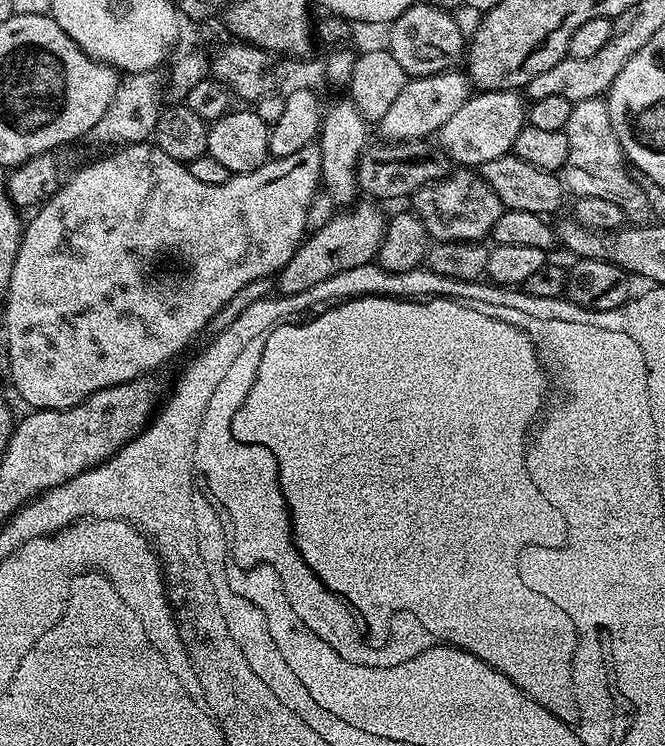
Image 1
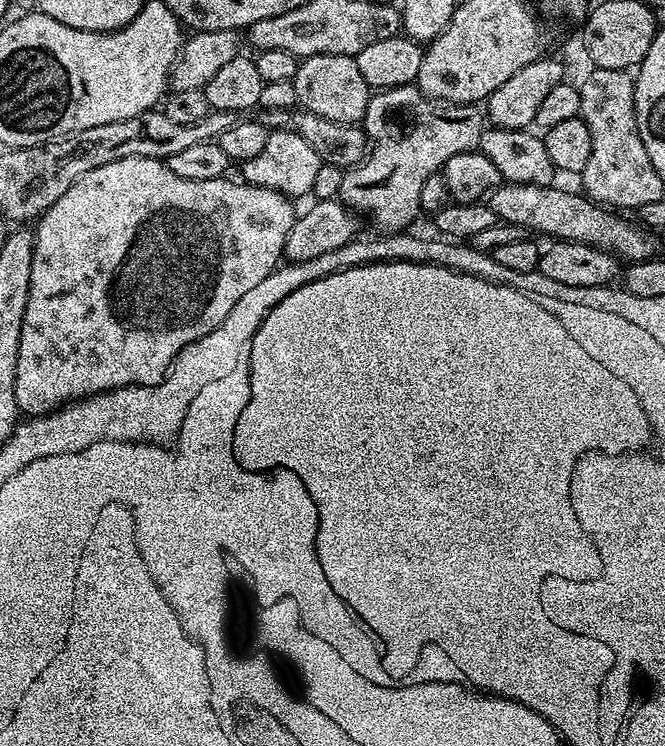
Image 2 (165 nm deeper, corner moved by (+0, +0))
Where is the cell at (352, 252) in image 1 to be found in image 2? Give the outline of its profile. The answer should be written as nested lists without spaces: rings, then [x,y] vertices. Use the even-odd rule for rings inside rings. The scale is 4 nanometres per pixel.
[[[403,84],[397,88],[382,88],[373,91],[368,97],[366,114],[362,127],[372,145],[370,154],[354,168],[344,172],[340,187],[339,201],[353,213],[369,216],[384,234],[400,234],[421,215],[418,197],[422,194],[422,185],[426,178],[437,175],[454,154],[479,149],[482,131],[482,112],[479,107],[466,104],[446,104],[443,100],[431,100],[424,96],[419,88]]]

